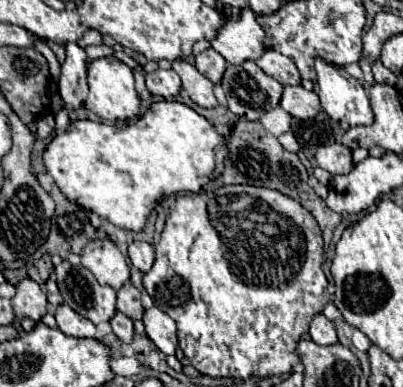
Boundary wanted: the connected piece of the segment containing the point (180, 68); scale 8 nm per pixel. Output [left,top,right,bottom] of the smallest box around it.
[173,61,219,109]

